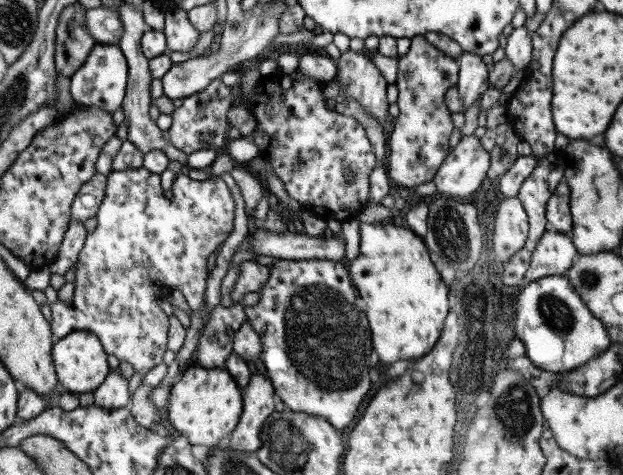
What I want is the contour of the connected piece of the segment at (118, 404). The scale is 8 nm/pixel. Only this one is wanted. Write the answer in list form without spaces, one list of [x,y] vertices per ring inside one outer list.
[[[109,370],[102,383],[91,393],[96,406],[103,409],[119,409],[127,405],[129,391],[127,380],[121,376],[119,370]]]

